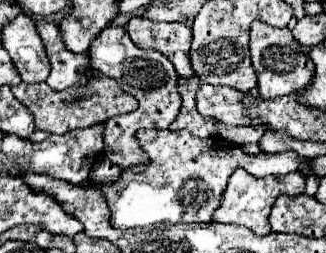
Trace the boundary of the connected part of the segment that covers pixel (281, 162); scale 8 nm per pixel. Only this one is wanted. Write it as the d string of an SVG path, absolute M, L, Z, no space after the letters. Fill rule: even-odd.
M140 130L136 138L152 162L148 166L126 168L112 186L100 186L112 212L112 226L118 230L166 228L180 222L208 224L212 222L212 214L216 212L216 206L220 206L220 194L224 194L224 186L236 168L244 168L252 176L284 176L298 172L298 164L304 162L304 158L294 152L262 152L258 156L248 156L222 138L202 140L188 130Z

